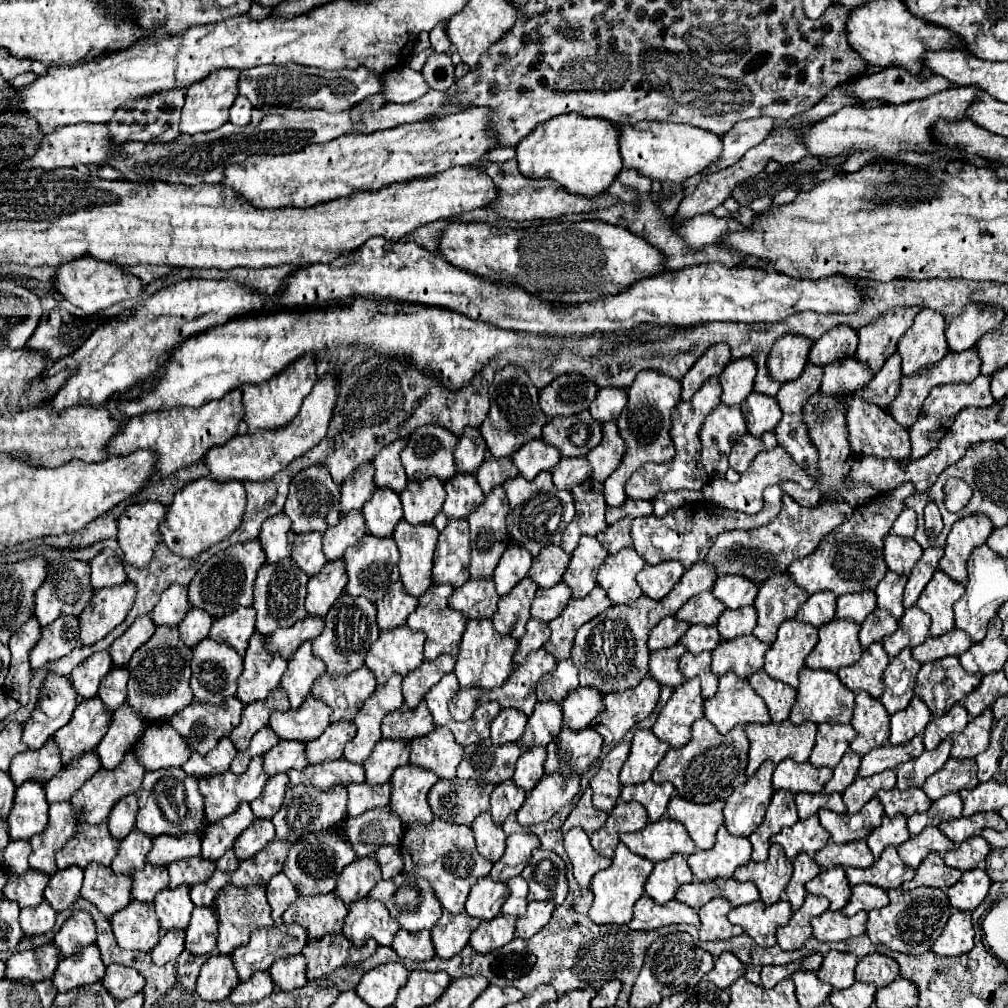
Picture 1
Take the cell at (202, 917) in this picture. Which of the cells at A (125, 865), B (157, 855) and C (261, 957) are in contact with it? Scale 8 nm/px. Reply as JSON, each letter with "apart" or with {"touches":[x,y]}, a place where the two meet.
{"A":"apart","B":"apart","C":"apart"}

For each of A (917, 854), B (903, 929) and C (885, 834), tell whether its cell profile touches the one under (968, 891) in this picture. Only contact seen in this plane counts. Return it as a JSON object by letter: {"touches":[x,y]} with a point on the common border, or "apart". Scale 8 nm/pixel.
{"A":"apart","B":{"touches":[949,901]},"C":"apart"}

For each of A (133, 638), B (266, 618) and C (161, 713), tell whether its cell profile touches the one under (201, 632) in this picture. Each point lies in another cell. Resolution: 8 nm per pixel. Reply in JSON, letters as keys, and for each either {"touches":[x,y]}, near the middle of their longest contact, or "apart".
{"A":"apart","B":"apart","C":{"touches":[181,640]}}

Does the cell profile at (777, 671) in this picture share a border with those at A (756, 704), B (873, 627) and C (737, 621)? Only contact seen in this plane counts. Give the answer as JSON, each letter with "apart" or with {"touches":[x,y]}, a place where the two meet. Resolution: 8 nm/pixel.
{"A":"apart","B":"apart","C":"apart"}

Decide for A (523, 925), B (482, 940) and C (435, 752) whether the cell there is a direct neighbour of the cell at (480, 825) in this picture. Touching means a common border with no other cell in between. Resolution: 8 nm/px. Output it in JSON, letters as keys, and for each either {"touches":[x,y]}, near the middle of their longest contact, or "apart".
{"A":"apart","B":"apart","C":"apart"}

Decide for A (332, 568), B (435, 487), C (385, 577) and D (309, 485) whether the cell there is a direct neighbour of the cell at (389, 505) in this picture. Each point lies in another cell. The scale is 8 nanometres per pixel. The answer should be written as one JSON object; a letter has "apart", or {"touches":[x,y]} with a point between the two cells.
{"A":"apart","B":{"touches":[401,505]},"C":{"touches":[378,536]},"D":"apart"}

